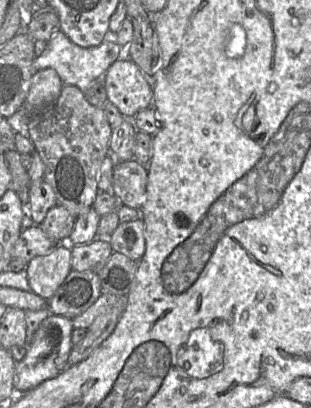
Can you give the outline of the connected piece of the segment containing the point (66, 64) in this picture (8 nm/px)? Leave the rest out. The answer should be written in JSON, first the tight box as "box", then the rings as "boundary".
{"box":[33,30,120,93],"boundary":[[[61,30],[55,32],[43,53],[33,60],[33,73],[46,68],[53,68],[59,75],[64,85],[77,86],[83,93],[87,91],[90,84],[102,78],[108,68],[114,63],[120,54],[120,45],[117,44],[113,35],[109,35],[101,44],[93,47],[80,47],[73,43]]]}

